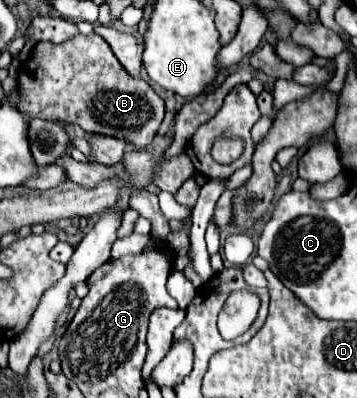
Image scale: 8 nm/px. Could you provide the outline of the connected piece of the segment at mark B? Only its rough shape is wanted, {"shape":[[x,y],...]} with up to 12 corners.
{"shape":[[98,35],[40,41],[20,109],[144,149],[164,99]]}

